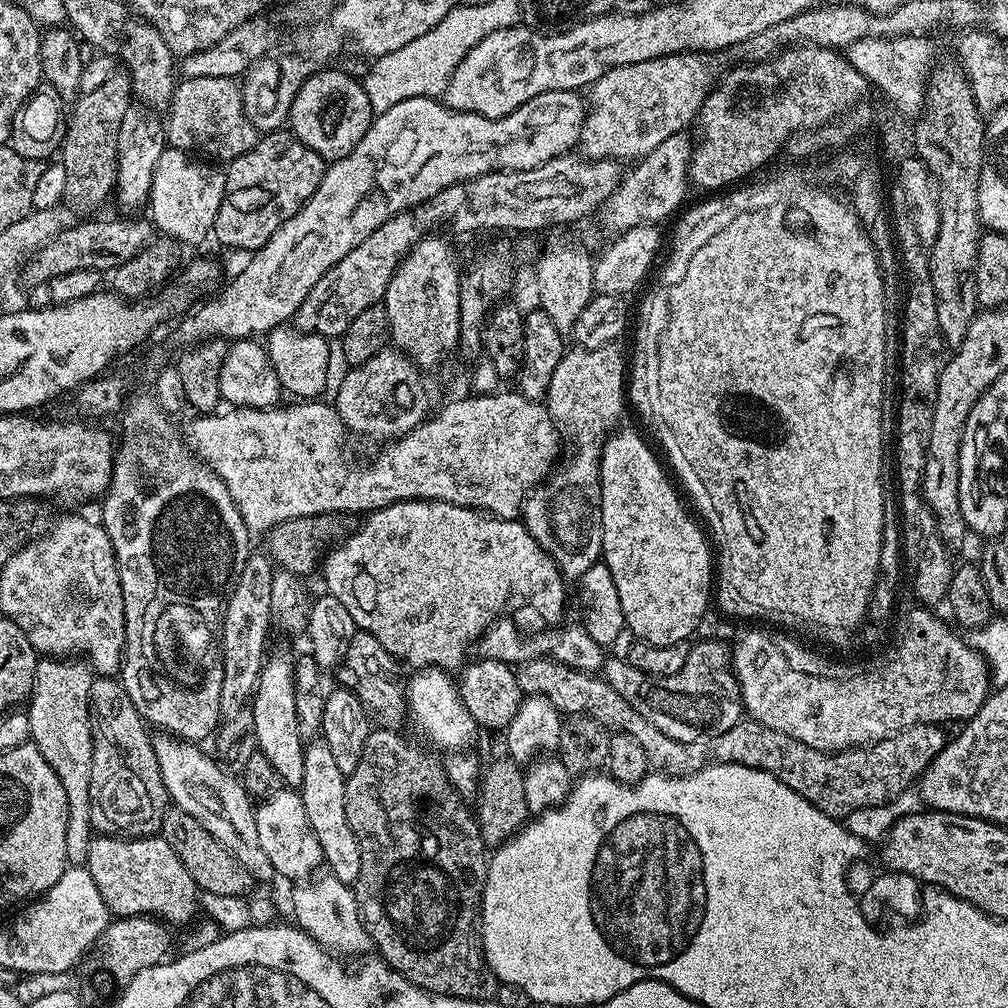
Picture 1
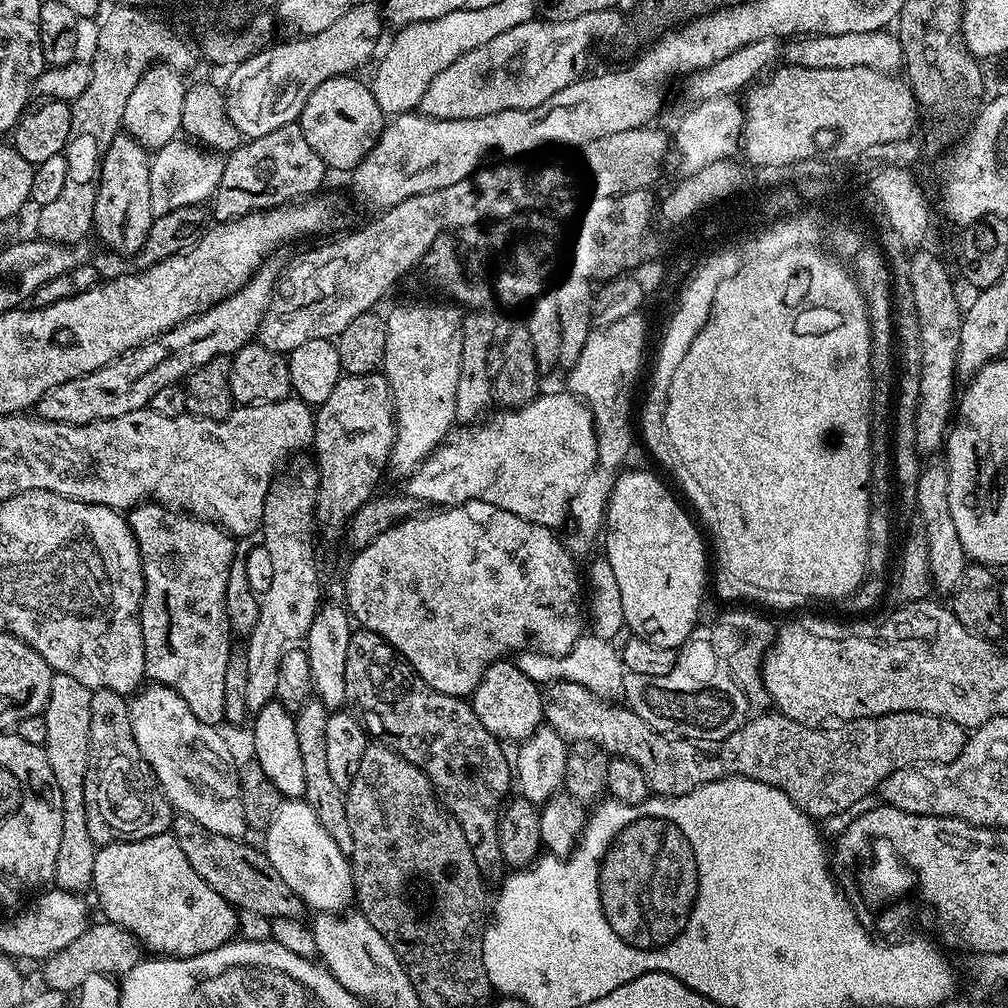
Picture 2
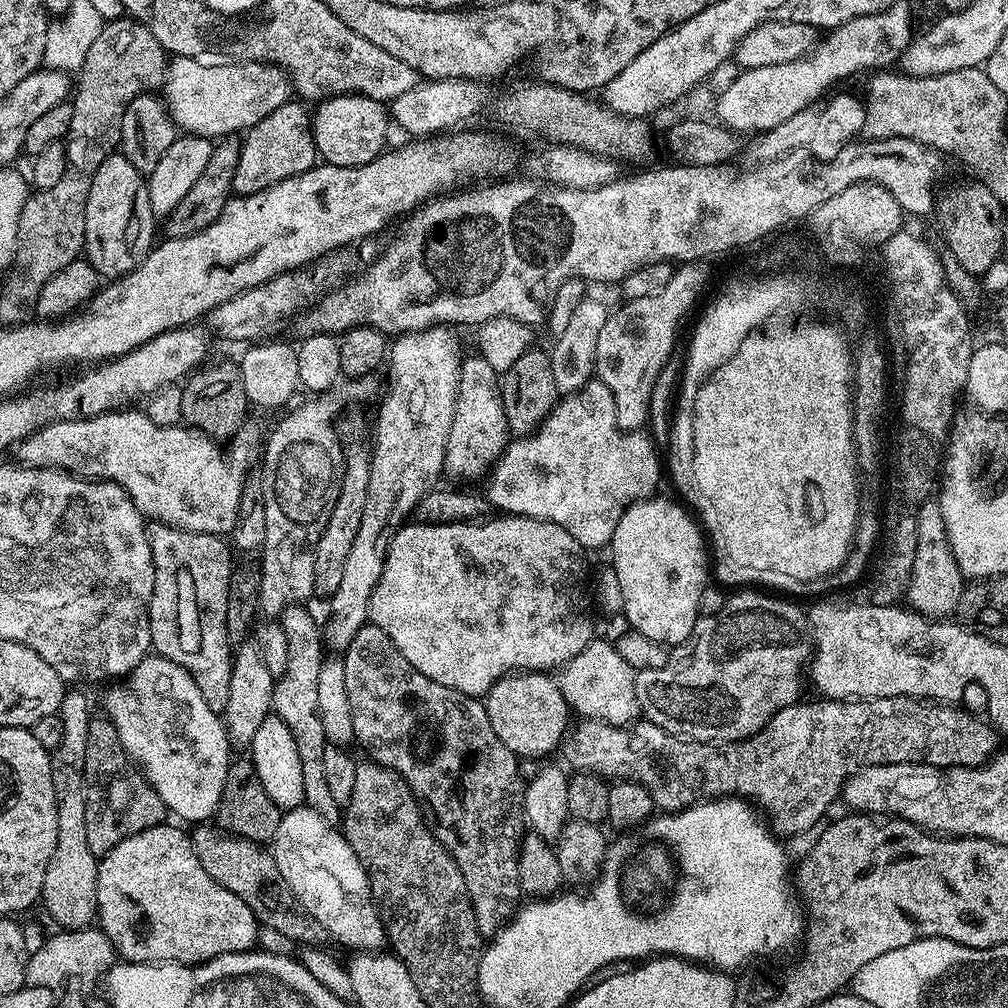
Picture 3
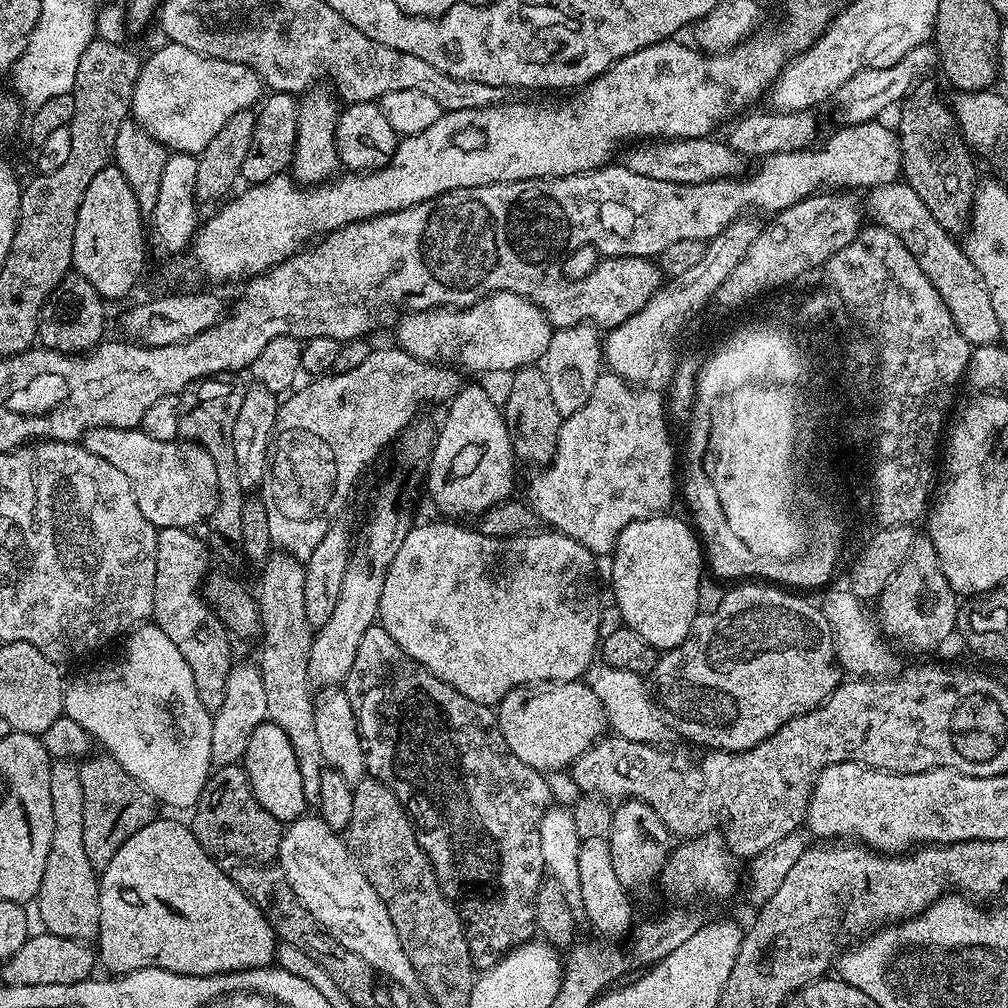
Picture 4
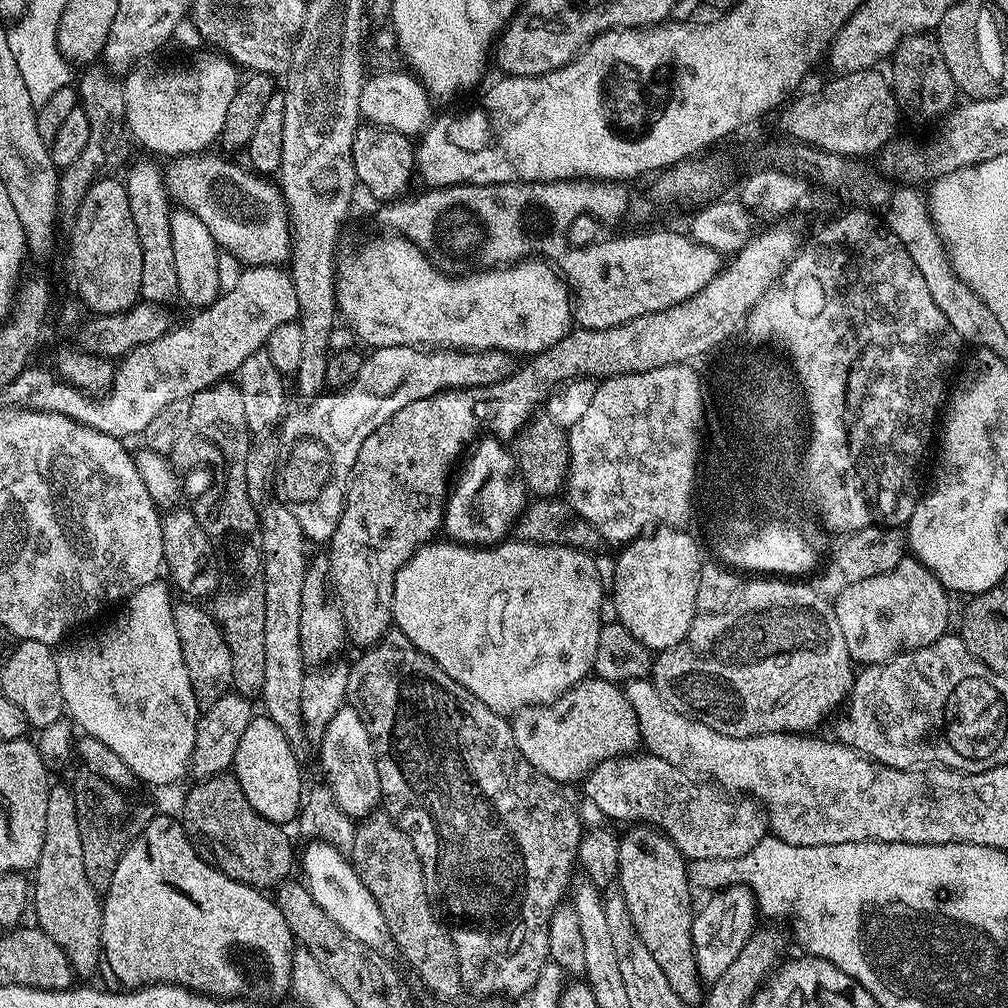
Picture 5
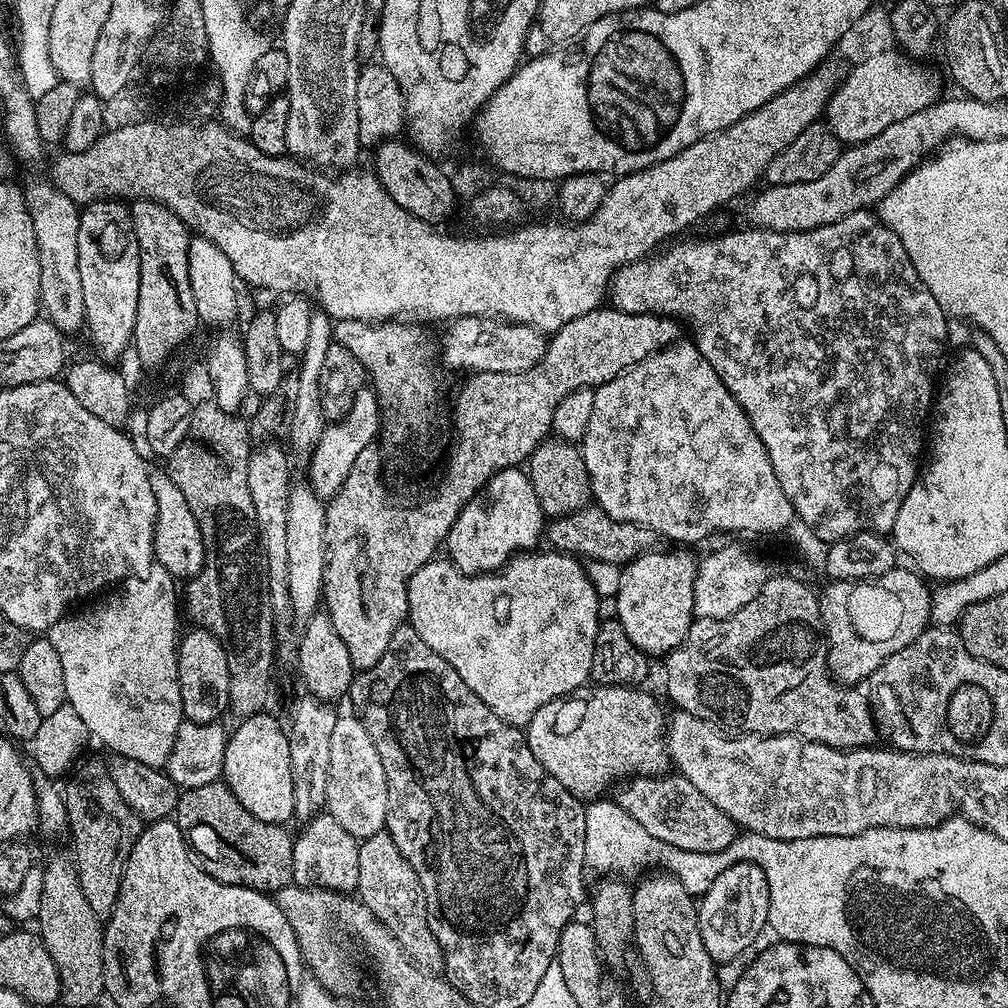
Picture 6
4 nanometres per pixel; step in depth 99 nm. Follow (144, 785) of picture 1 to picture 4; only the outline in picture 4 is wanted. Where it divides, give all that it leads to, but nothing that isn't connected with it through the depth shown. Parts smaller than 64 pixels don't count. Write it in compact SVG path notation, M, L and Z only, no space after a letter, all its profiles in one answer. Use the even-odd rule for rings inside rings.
M92 754L80 764L80 777L82 778L82 842L86 845L86 858L90 858L90 866L97 870L102 870L110 866L110 858L122 850L122 842L126 838L134 838L142 826L146 826L150 821L157 819L158 801L155 796L151 796L137 780L130 778L122 766L118 766L116 759L107 754Z

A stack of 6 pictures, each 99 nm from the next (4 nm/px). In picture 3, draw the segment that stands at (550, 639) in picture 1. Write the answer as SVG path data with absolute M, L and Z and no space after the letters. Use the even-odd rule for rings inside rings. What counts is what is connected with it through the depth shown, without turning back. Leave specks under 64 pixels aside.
M593 638L555 673L554 679L569 709L573 713L581 712L581 717L627 726L640 716L640 708L636 704L636 672L622 659L622 654L618 654L615 643Z

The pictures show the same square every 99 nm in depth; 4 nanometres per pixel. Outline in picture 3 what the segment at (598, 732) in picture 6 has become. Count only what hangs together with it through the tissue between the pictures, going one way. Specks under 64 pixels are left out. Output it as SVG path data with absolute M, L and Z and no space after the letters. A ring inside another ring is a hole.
M513 672L510 676L503 676L494 682L482 703L490 718L490 726L494 726L494 734L502 738L502 746L510 749L517 758L551 757L548 755L563 745L570 728L569 706L555 679L543 672Z

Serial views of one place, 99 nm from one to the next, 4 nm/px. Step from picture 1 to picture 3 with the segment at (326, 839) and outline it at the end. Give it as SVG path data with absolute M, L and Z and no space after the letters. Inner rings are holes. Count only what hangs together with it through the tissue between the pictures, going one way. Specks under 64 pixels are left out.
M304 606L285 608L278 623L286 630L286 674L282 674L272 690L271 711L294 734L294 743L298 746L298 759L302 762L302 790L304 804L314 809L331 825L339 825L342 820L342 805L334 802L330 786L326 786L326 773L322 763L322 754L330 747L326 730L322 730L322 718L318 718L318 670L326 658L326 644L322 639L322 628L312 621Z

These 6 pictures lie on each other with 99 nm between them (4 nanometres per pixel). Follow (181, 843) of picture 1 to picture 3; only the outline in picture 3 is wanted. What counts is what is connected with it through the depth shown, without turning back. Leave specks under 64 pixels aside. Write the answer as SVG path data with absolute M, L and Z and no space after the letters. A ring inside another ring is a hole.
M196 826L191 829L192 845L198 862L202 862L202 870L218 882L218 886L226 886L230 894L238 894L246 906L256 915L257 921L270 930L279 930L281 934L296 946L320 946L329 939L328 932L322 924L314 919L298 902L298 898L282 878L273 853L264 844L256 844L242 836L233 836L219 827Z

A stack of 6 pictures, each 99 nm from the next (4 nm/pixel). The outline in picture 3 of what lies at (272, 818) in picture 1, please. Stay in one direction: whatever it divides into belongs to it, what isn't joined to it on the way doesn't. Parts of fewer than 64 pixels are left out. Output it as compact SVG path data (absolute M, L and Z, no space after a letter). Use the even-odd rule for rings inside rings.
M307 805L291 808L281 815L278 830L272 841L272 853L282 878L286 879L286 884L298 898L299 904L322 924L333 941L336 939L355 951L379 951L385 945L387 936L376 903L372 899L372 891L369 890L368 875L348 840L335 825L326 822L320 814Z

